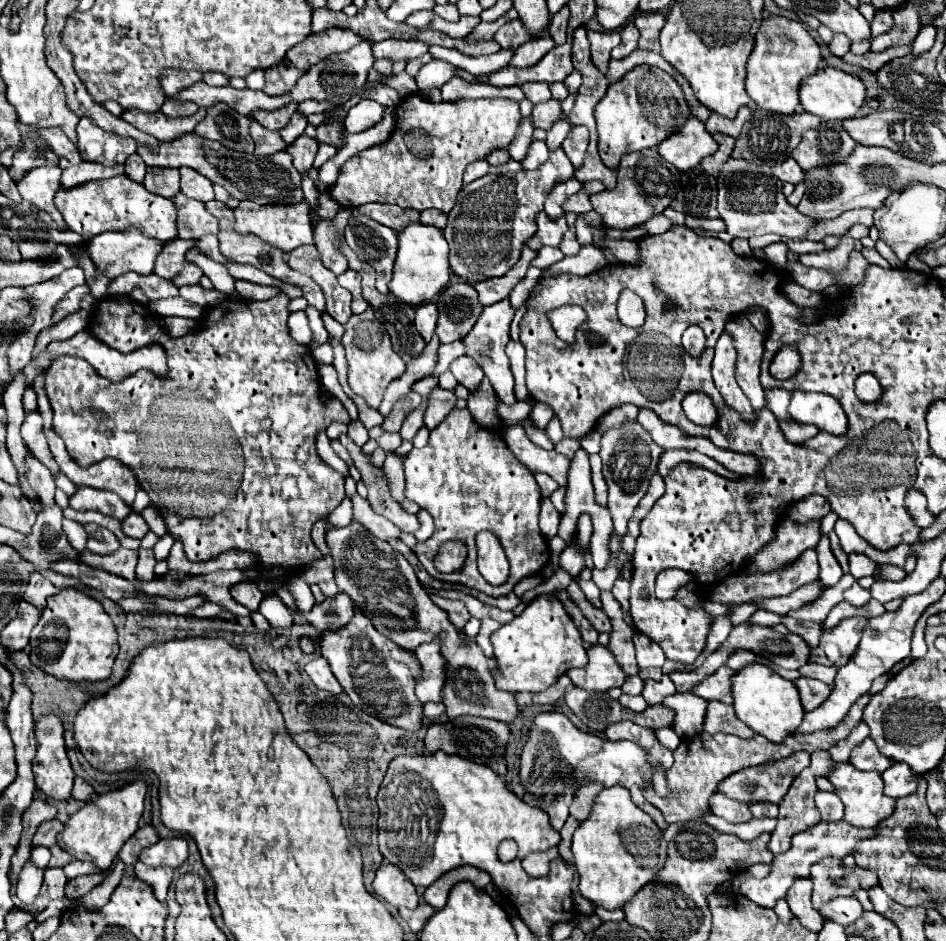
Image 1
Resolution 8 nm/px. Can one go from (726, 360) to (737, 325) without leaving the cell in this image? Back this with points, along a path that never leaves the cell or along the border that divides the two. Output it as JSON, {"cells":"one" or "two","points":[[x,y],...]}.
{"cells":"two","points":[[724,330],[728,331],[730,336],[733,336],[735,342],[738,384],[742,392],[750,399],[752,408],[755,408],[755,410]]}

